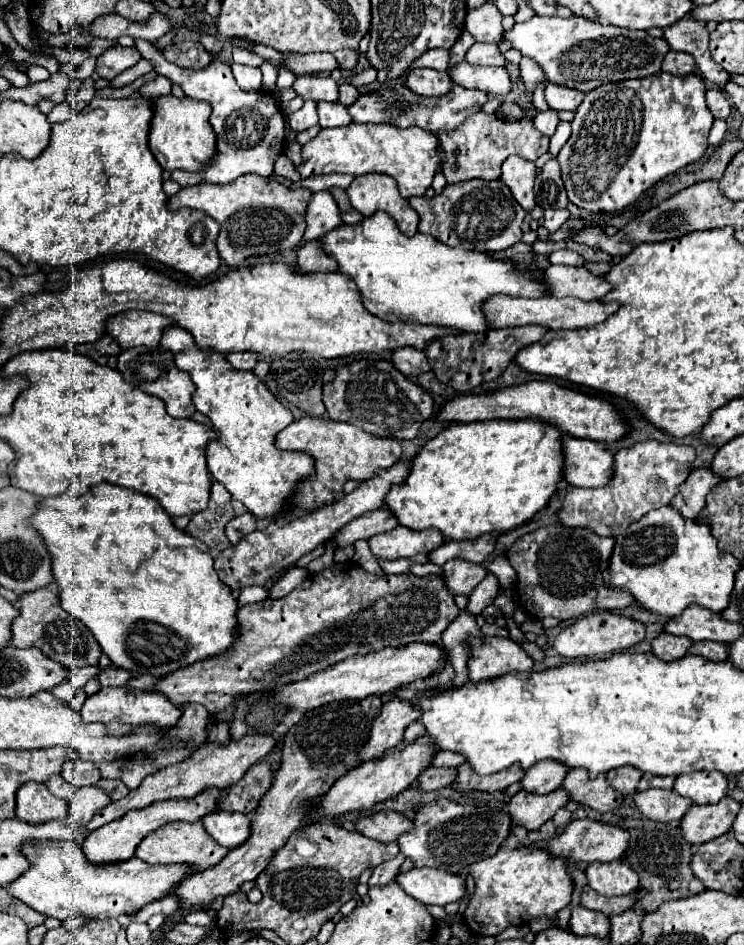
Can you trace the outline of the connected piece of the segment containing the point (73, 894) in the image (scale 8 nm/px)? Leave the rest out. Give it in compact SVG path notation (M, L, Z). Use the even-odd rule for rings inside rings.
M27 843L25 857L31 867L9 885L9 893L27 903L31 909L59 921L69 917L83 917L85 921L91 921L133 915L145 905L167 897L173 887L193 873L191 865L147 865L137 857L115 865L95 867L89 865L81 847L75 843Z

